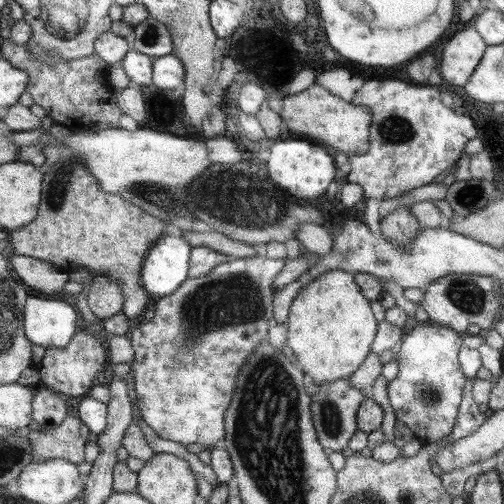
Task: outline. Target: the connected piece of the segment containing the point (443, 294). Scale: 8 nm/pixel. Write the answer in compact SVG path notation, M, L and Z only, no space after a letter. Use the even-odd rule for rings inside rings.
M448 274L438 280L432 280L424 286L424 298L420 302L429 316L429 323L456 329L456 332L466 332L470 324L477 324L482 334L492 329L498 312L496 292L488 276L472 274Z

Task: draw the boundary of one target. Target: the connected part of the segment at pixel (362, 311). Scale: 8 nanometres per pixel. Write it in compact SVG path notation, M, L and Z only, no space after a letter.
M331 270L317 276L298 293L290 305L286 341L292 352L296 354L304 372L307 372L316 384L348 379L363 366L364 359L370 355L370 346L378 326L368 300L379 301L384 292L383 281L372 274L358 272L353 275L343 270Z

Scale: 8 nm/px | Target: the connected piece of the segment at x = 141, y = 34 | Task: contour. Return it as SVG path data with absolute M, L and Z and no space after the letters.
M149 16L143 23L133 27L135 32L134 49L151 58L160 58L173 52L172 37L168 27Z

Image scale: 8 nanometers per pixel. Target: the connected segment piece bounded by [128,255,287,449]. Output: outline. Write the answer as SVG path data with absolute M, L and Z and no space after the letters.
M252 256L242 259L231 259L228 262L219 264L218 267L210 271L206 276L200 278L190 277L182 286L178 288L172 295L162 297L155 306L155 316L149 322L142 323L128 337L134 349L134 362L132 362L130 371L134 375L134 385L136 386L137 405L143 420L150 426L159 438L172 440L183 445L202 444L209 446L210 449L221 446L226 436L225 416L231 406L234 392L236 392L236 382L238 382L238 374L242 364L246 362L248 356L252 356L252 352L256 350L256 346L260 344L260 340L266 336L268 328L270 328L270 320L272 320L272 278L276 278L286 265L284 259L273 259L266 256Z

